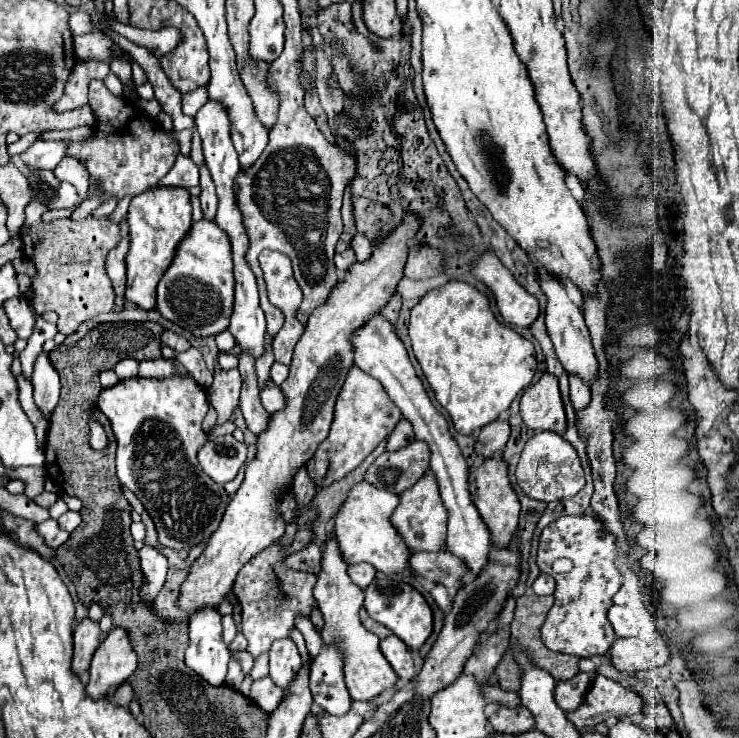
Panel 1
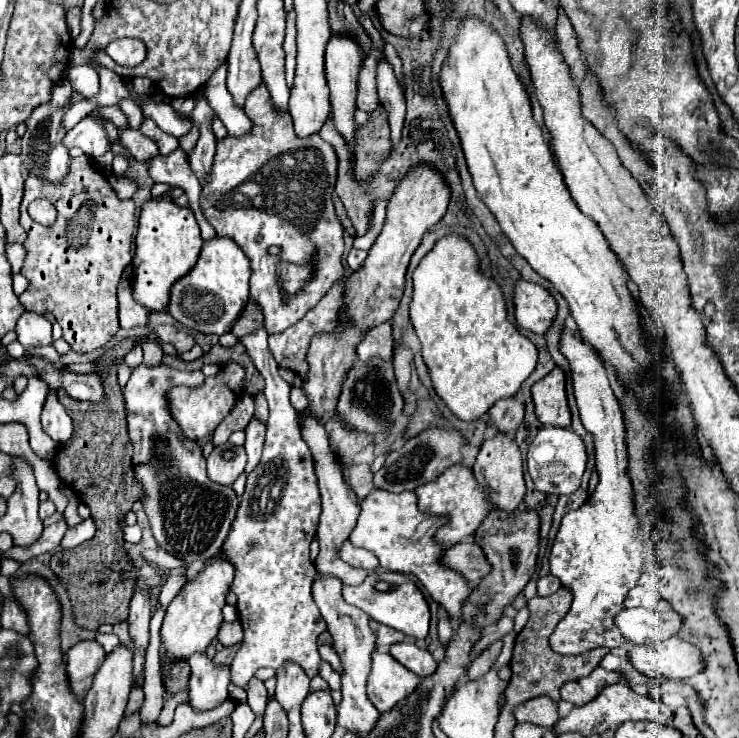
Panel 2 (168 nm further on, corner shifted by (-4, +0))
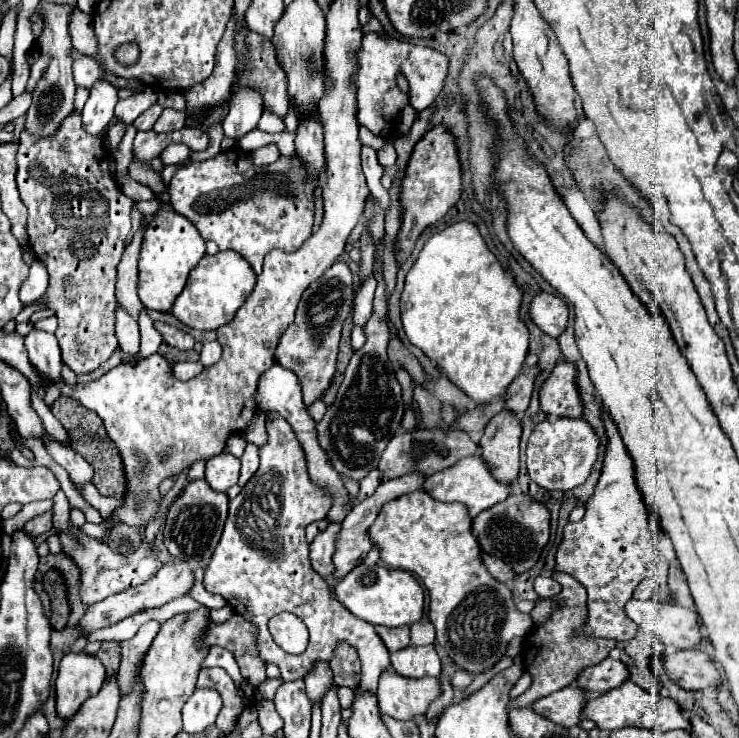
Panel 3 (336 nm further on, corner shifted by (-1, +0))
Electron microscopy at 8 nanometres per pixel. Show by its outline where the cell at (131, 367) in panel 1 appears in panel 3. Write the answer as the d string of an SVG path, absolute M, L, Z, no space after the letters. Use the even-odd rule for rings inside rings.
M117 308L117 338L119 338L119 346L125 354L133 356L135 352L139 352L141 340L139 340L137 322L121 308Z

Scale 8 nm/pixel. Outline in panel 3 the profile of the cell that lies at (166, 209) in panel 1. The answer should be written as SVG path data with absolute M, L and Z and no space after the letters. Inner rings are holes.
M171 208L159 210L153 214L151 222L145 228L141 256L139 256L139 300L147 310L169 312L175 298L181 294L187 274L199 264L205 256L205 240L197 234L197 228L181 214Z

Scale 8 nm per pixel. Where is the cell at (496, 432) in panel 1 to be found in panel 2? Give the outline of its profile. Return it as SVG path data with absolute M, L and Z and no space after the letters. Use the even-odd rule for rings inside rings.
M516 396L512 398L504 398L500 402L496 402L490 408L490 418L492 424L500 430L500 432L508 432L514 434L516 428L520 426L520 422L524 420L524 402L518 400Z

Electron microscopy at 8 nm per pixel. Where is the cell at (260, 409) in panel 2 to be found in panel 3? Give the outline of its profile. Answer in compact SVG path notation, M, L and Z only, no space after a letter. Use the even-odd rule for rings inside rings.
M253 416L247 430L245 430L245 438L257 446L265 444L265 416Z

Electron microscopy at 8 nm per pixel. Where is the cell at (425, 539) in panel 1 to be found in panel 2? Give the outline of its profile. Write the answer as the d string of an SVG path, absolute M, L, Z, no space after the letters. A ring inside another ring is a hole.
M464 464L450 466L444 474L440 474L440 478L420 486L416 490L416 496L418 496L420 512L428 512L428 514L436 514L436 516L450 516L448 526L440 528L436 532L436 538L444 544L458 544L462 538L472 536L474 530L486 518L486 514L492 510L492 502L490 502L488 494L476 482L476 478L472 474L472 468L468 468Z

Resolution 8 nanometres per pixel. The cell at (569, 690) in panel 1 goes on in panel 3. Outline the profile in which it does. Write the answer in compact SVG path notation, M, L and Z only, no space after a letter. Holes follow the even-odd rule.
M605 658L603 662L579 672L577 686L585 692L609 692L621 686L621 682L625 682L627 676L629 672L619 660Z

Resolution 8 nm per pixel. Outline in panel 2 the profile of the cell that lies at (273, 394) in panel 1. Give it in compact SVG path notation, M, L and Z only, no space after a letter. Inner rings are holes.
M292 388L290 400L292 400L292 406L294 406L296 410L304 410L304 408L308 408L308 406L310 406L308 396L304 394L304 390L302 390L302 388Z

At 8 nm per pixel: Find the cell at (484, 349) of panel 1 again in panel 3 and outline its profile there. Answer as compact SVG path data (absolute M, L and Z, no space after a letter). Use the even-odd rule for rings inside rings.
M457 222L425 242L417 262L405 278L401 320L409 342L421 348L477 406L483 406L499 398L523 368L529 350L529 330L519 320L519 304L521 290L513 276L505 274L499 260L487 250L479 230L471 222Z

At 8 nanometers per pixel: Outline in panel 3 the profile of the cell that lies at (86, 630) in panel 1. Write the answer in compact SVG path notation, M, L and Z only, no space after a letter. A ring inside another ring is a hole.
M85 652L65 654L55 680L57 714L71 718L87 698L99 692L103 678L105 668L97 656Z

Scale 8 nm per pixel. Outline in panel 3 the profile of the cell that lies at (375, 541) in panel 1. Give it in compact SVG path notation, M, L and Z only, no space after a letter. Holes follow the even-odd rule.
M415 490L413 494L403 494L383 504L377 520L369 528L369 538L373 546L379 548L379 556L389 568L407 570L421 578L421 582L429 590L429 598L433 600L433 606L429 606L429 620L437 630L437 642L445 648L447 656L459 668L473 674L491 668L505 654L507 642L513 636L523 636L531 630L533 620L529 614L521 614L515 610L509 586L497 582L485 570L481 562L481 548L471 534L471 518L467 516L467 506L457 502L441 504L425 496L423 490Z

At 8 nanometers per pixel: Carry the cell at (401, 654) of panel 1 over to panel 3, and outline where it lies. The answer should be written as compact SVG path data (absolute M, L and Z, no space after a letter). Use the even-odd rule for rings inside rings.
M409 646L397 650L391 654L391 666L397 674L407 678L437 678L441 674L441 658L433 646Z

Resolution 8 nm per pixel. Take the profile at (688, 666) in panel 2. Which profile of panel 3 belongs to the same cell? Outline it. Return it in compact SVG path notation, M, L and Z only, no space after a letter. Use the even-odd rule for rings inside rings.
M697 648L667 654L661 658L661 664L667 676L673 682L679 682L679 686L685 690L715 688L721 682L721 676L713 660Z

